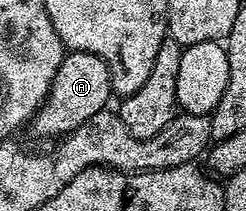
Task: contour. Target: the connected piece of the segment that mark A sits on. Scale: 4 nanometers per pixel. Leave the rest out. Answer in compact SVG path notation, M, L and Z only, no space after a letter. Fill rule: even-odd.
M68 50L61 61L61 69L57 69L57 77L51 82L46 103L31 119L29 131L39 139L58 140L85 125L93 113L104 110L110 104L107 103L110 99L113 99L113 92L105 61L93 53Z

